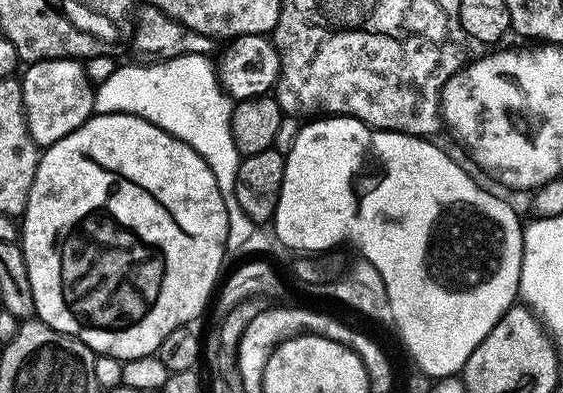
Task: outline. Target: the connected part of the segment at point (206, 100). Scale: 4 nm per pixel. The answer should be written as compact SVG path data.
M178 55L172 59L162 61L147 61L144 67L116 66L113 77L109 81L98 84L95 87L95 109L97 115L136 115L177 137L185 145L189 145L201 158L213 169L213 177L217 177L217 189L221 189L221 197L225 201L225 209L229 217L229 233L227 234L227 250L234 253L239 251L257 231L257 225L241 209L237 202L235 182L237 181L237 169L241 158L237 145L233 141L231 132L231 109L233 100L219 84L217 67L210 63L207 55Z

